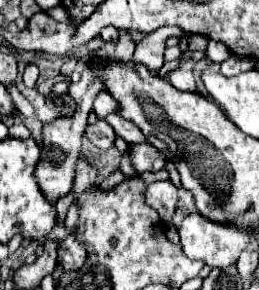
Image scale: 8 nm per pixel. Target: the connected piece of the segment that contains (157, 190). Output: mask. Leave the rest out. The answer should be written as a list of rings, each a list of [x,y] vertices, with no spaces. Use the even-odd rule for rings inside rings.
[[[155,181],[145,187],[145,203],[155,209],[163,221],[171,221],[177,203],[177,189],[171,181]]]

